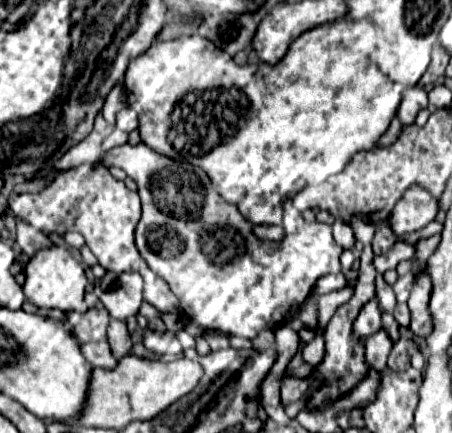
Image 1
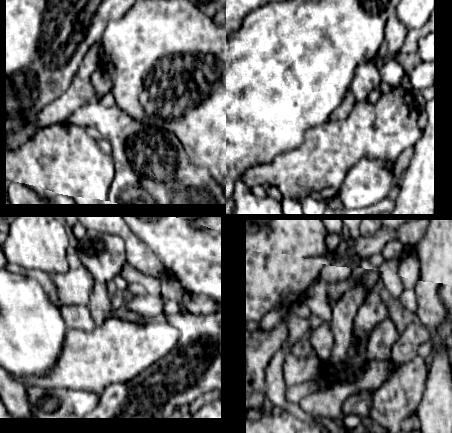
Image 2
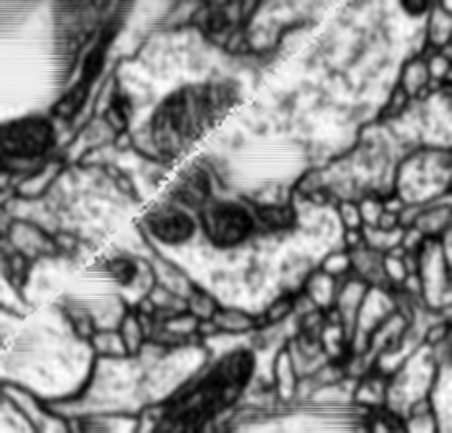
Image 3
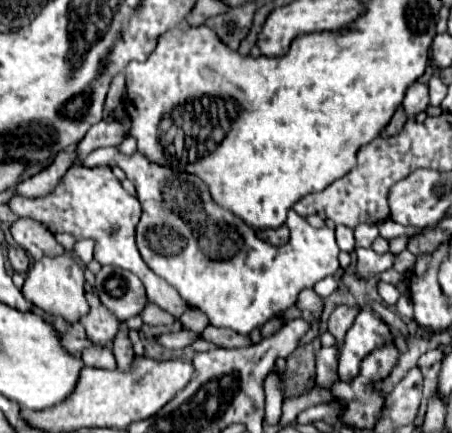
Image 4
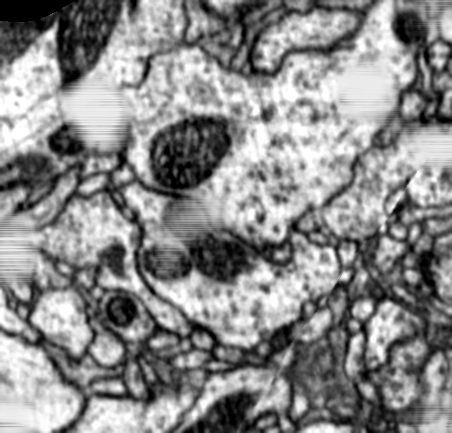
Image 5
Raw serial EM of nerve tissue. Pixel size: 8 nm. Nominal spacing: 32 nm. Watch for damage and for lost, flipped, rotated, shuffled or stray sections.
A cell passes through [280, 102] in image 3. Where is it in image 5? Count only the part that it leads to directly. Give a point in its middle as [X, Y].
[258, 151]

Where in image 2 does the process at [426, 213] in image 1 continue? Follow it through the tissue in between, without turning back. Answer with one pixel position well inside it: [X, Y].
[369, 184]

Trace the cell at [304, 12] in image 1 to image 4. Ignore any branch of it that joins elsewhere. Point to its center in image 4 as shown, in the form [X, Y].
[328, 13]

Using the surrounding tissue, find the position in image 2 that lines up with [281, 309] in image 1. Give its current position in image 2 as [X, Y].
[287, 294]

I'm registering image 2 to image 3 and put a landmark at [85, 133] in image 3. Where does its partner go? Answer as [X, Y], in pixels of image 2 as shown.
[69, 92]

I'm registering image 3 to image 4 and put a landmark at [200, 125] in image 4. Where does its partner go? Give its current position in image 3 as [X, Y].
[193, 121]

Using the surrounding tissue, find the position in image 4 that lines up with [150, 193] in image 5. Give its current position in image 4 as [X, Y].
[151, 169]

